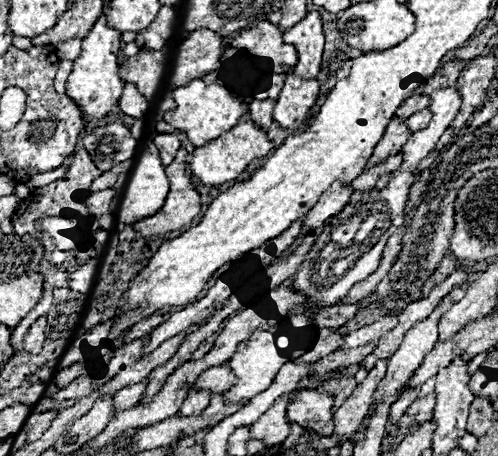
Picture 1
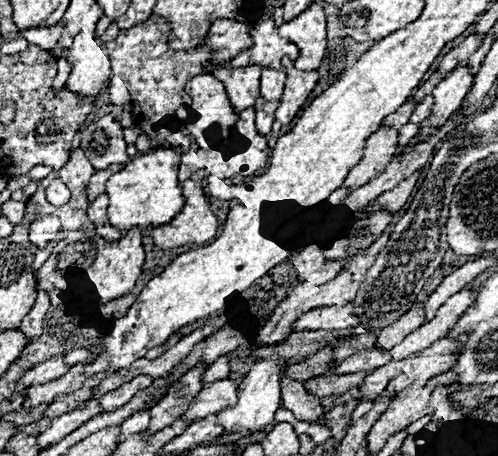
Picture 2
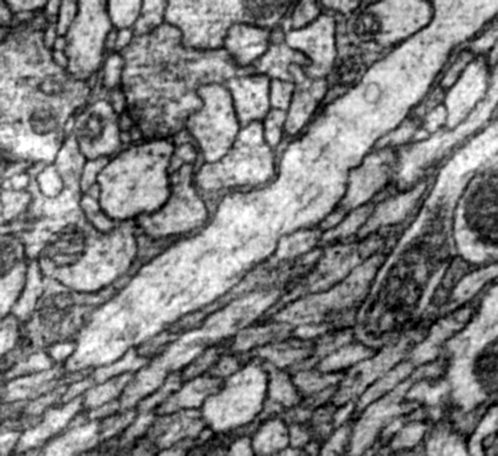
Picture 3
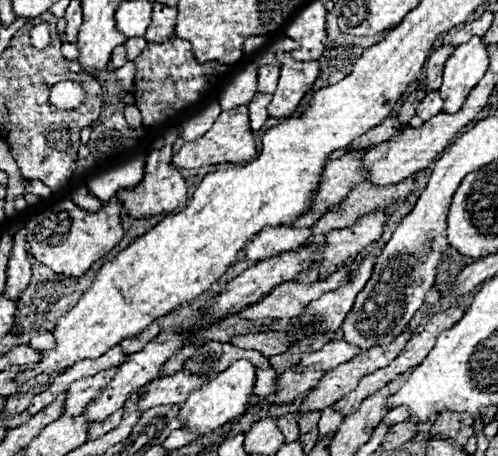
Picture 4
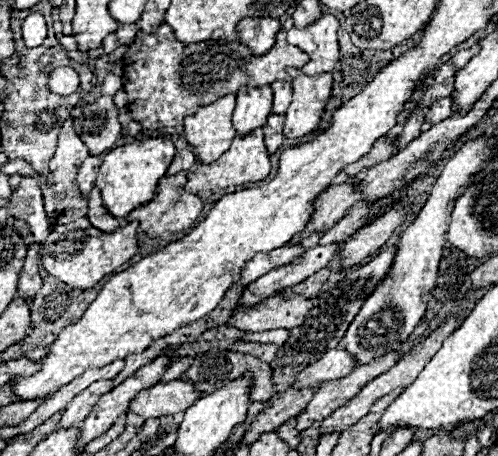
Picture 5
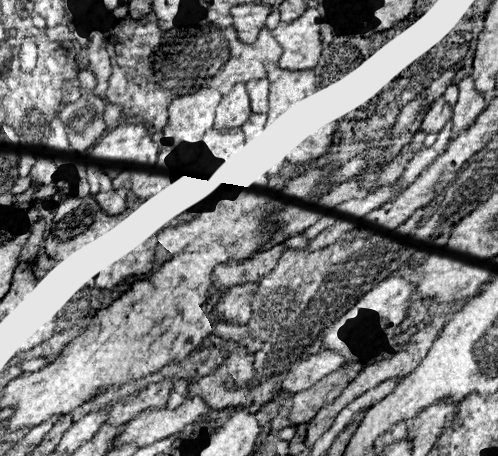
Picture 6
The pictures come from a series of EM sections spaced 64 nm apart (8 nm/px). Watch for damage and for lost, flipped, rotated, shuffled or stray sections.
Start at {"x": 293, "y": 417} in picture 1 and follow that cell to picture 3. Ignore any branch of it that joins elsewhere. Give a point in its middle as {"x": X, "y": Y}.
{"x": 281, "y": 390}

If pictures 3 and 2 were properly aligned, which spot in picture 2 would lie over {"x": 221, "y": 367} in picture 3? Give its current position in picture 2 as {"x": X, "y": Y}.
{"x": 229, "y": 376}

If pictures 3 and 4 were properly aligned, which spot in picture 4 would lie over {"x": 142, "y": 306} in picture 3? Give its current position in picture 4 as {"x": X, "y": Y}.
{"x": 131, "y": 293}

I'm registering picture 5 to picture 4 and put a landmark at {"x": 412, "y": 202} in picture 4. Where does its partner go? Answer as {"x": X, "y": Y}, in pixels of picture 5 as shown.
{"x": 417, "y": 208}

